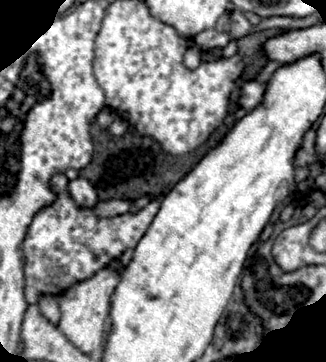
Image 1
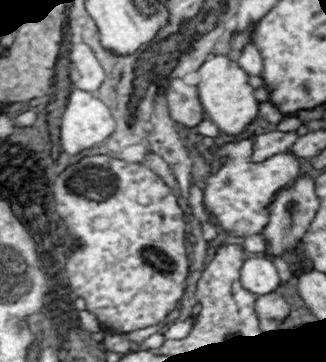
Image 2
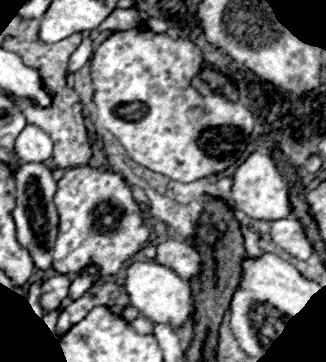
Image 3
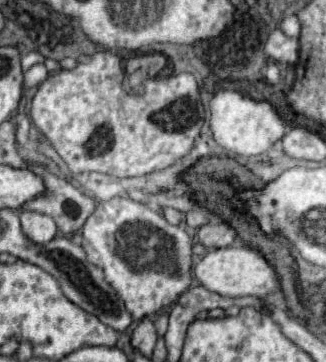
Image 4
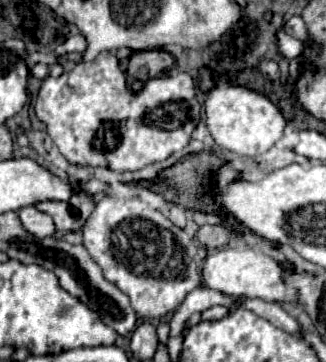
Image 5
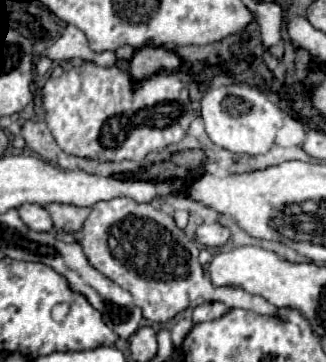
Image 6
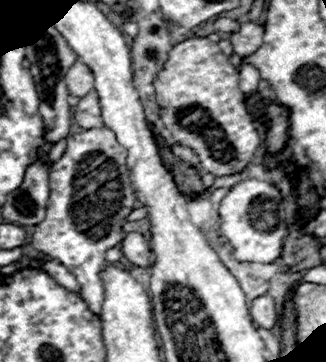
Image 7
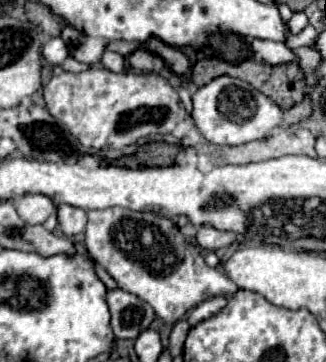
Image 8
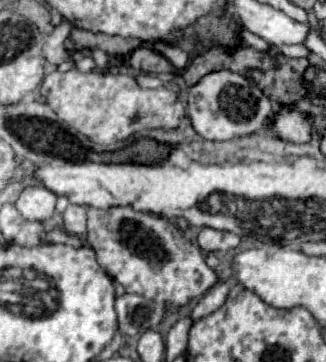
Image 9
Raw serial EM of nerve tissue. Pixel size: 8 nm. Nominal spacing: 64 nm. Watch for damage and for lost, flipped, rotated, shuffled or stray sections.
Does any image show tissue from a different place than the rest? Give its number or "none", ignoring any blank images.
1

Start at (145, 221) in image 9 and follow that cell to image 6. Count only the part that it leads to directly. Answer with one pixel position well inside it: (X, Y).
(138, 247)

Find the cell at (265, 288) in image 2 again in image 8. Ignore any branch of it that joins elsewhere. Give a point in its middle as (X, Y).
(34, 208)

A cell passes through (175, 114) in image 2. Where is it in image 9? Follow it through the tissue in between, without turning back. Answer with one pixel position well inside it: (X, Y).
(211, 240)

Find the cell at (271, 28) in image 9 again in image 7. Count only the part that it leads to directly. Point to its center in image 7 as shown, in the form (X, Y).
(314, 70)

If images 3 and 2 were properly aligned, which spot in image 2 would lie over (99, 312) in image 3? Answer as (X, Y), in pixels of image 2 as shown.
(285, 101)

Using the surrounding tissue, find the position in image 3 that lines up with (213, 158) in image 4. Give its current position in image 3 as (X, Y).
(217, 193)

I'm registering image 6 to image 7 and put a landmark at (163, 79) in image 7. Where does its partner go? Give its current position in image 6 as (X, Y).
(71, 137)

